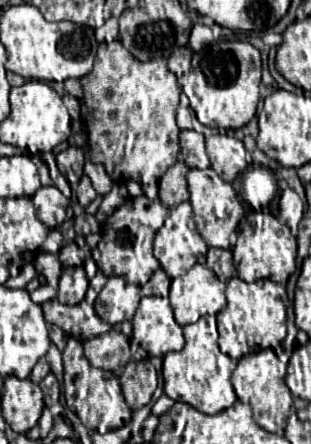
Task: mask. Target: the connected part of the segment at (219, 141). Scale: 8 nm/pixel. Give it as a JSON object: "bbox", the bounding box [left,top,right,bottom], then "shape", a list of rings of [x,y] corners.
{"bbox":[207,134,247,182],"shape":[[[215,134],[207,138],[207,156],[211,160],[213,170],[225,182],[233,182],[247,168],[247,152],[243,142],[227,134]]]}

